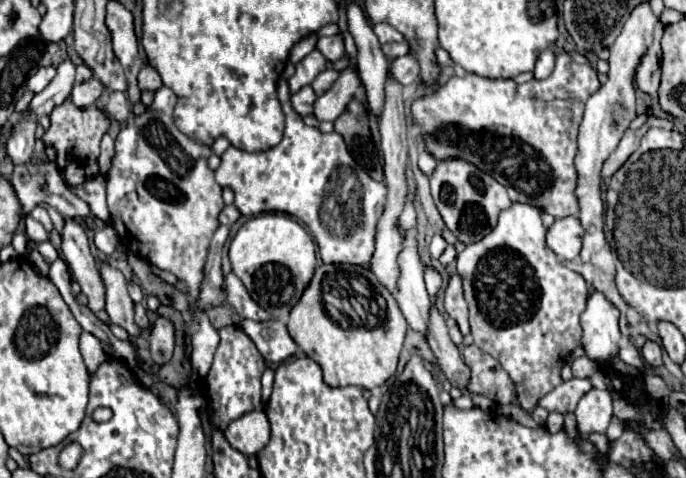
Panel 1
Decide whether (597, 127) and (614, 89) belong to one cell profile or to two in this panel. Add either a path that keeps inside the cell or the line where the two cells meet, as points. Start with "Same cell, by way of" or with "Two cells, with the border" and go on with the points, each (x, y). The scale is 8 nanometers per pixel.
Same cell, by way of (603, 107)

